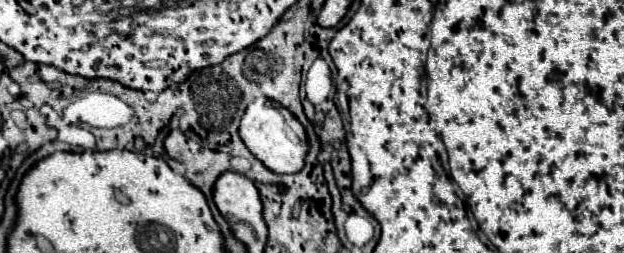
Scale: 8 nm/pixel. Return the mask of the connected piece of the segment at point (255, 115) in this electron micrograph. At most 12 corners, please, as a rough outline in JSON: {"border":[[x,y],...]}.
{"border":[[255,99],[239,137],[273,173],[297,173],[303,125],[279,103]]}

